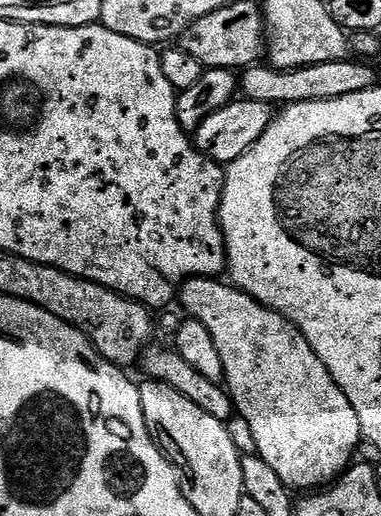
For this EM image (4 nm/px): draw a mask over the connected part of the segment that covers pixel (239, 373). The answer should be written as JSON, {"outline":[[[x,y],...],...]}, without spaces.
{"outline":[[[189,277],[178,290],[178,305],[180,301],[181,307],[188,312],[185,314],[193,321],[201,321],[210,331],[214,347],[218,347],[218,355],[222,355],[224,381],[235,412],[250,423],[258,456],[270,463],[289,490],[319,490],[353,464],[362,440],[358,415],[293,321],[286,320],[235,285],[222,282],[214,277]]]}

